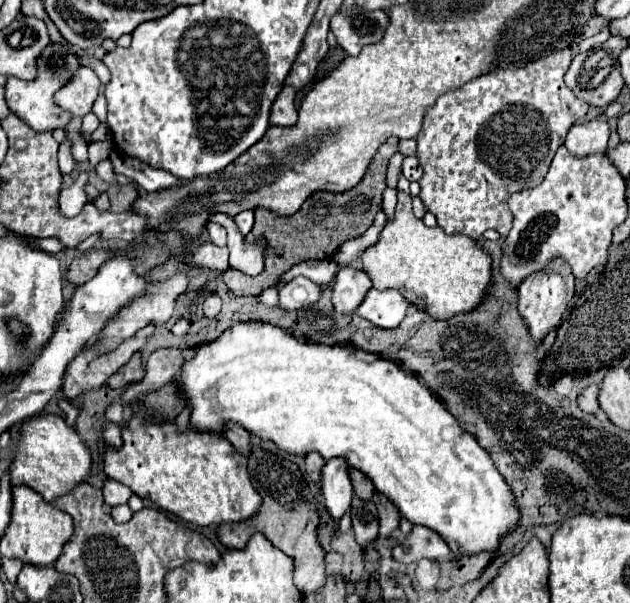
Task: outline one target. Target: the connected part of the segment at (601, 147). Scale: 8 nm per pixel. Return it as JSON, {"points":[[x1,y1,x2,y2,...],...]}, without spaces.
{"points":[[593,119,587,123,577,123,573,129,567,133,565,147,573,155,589,155,589,153,599,153,607,151,607,141,609,141,611,129,609,123,603,119]]}

